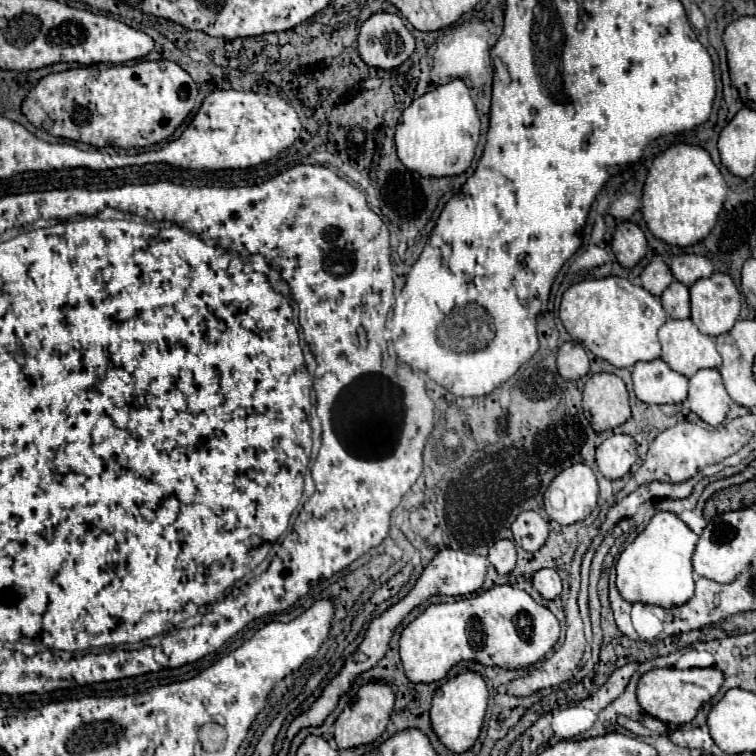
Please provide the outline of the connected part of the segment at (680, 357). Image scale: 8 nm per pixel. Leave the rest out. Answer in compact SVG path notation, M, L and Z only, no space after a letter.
M668 320L660 332L662 360L678 374L690 378L702 368L720 368L716 338L702 334L692 320Z

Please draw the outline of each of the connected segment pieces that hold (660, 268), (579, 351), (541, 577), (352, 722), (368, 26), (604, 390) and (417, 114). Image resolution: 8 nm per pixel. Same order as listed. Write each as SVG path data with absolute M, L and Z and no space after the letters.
M654 256L652 262L644 268L640 280L642 280L642 286L658 298L672 284L672 274L670 274L670 268L664 264L664 260L660 256Z
M566 342L558 350L558 372L562 378L578 380L590 372L590 360L582 344Z
M542 568L534 574L534 588L540 592L544 600L554 600L562 592L562 580L554 568Z
M372 682L372 684L362 686L356 694L356 700L344 708L344 712L338 716L334 724L334 740L338 748L348 750L348 748L360 748L360 746L372 744L376 738L384 734L392 708L394 708L394 692L388 684Z
M372 14L360 28L360 58L372 68L398 68L414 52L414 36L398 14Z
M592 374L584 386L582 408L594 432L622 426L630 418L626 384L614 374Z
M450 80L432 92L416 98L400 116L396 126L396 148L400 162L422 176L458 176L474 160L480 138L480 120L468 86L462 80Z

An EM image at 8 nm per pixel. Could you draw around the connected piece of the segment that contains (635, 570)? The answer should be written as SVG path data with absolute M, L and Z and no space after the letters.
M658 512L642 530L642 534L638 534L618 558L616 586L620 596L630 604L642 602L662 608L686 604L694 596L692 554L696 544L698 536L676 514Z

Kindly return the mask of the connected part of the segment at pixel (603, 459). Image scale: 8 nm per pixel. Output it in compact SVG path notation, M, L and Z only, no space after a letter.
M614 434L596 450L596 464L608 480L624 478L634 466L636 458L636 442L628 434Z

